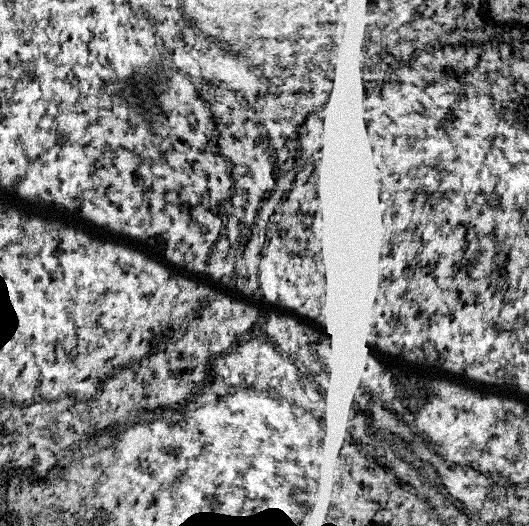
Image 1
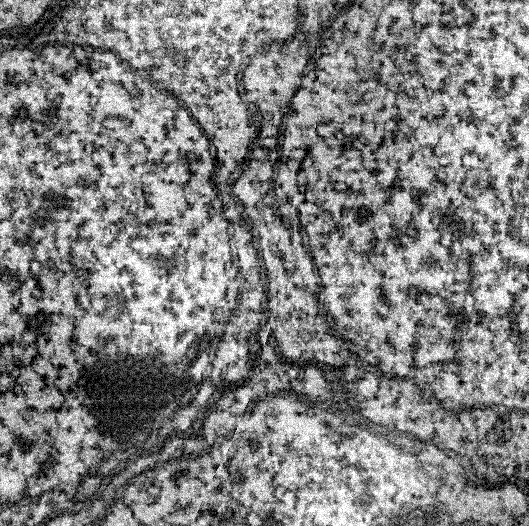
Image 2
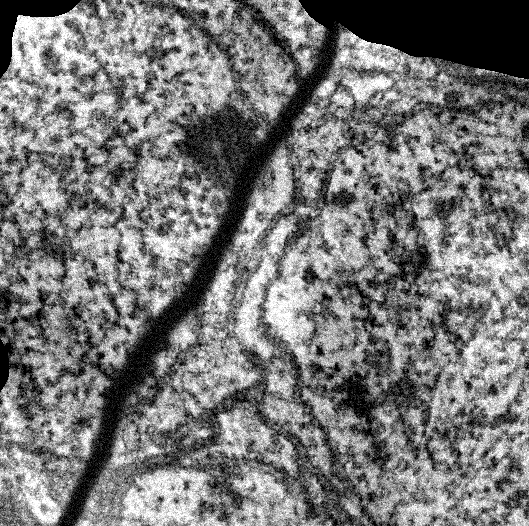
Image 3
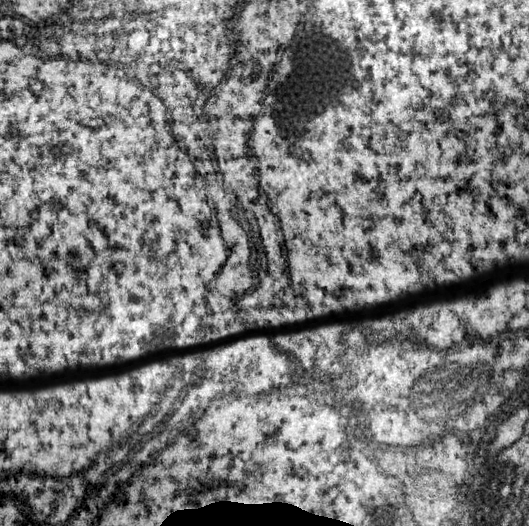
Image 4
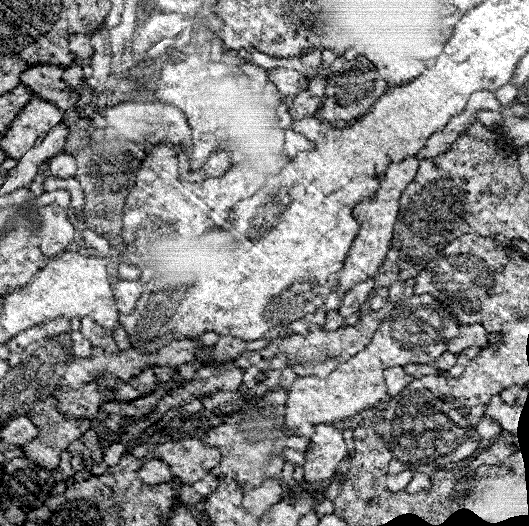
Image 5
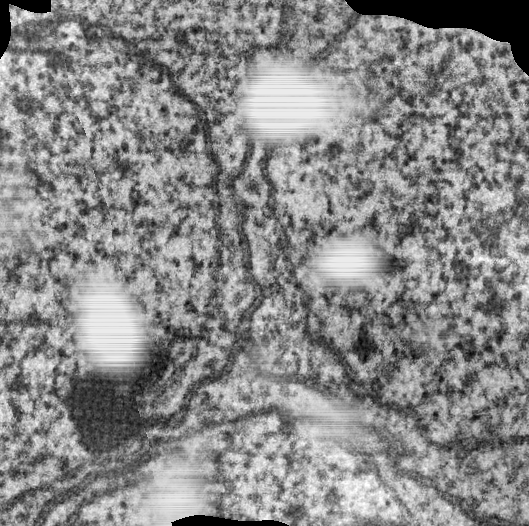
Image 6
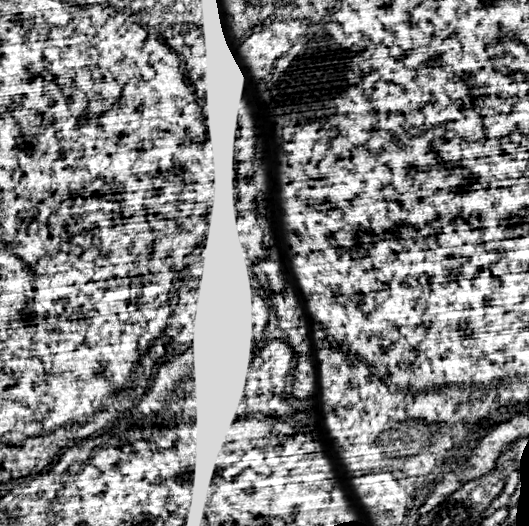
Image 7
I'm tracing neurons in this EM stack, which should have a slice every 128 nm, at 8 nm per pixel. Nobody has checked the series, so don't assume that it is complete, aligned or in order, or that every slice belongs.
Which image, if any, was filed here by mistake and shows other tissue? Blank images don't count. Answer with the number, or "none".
5

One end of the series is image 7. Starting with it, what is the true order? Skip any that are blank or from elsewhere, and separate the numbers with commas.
7, 4, 3, 1, 2, 6

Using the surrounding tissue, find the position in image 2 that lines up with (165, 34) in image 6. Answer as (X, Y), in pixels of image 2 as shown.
(158, 53)

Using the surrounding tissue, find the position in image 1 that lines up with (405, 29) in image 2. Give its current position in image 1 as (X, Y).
(96, 47)

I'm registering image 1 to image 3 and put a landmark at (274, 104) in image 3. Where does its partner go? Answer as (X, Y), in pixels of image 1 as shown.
(182, 46)

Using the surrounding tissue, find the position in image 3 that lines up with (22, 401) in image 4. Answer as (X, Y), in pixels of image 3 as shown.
(476, 496)

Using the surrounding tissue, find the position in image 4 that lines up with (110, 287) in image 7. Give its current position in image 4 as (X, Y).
(135, 338)

